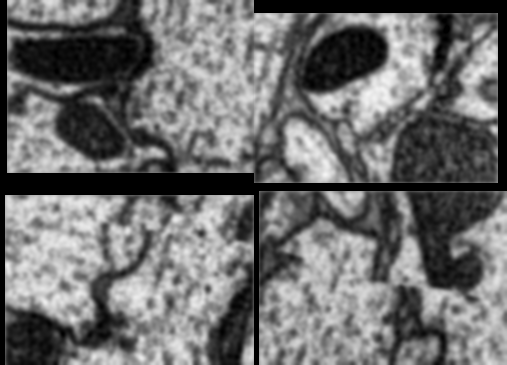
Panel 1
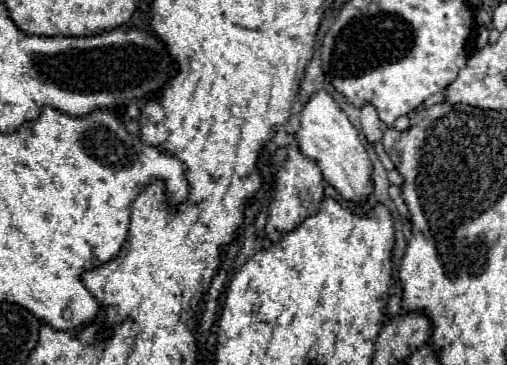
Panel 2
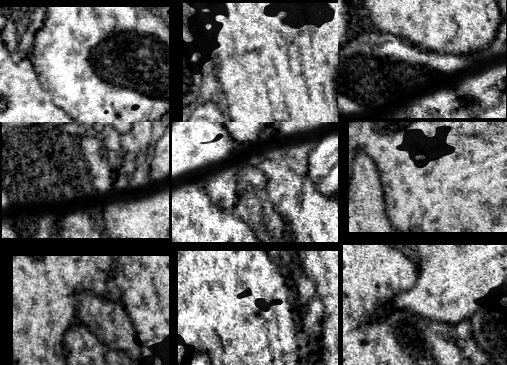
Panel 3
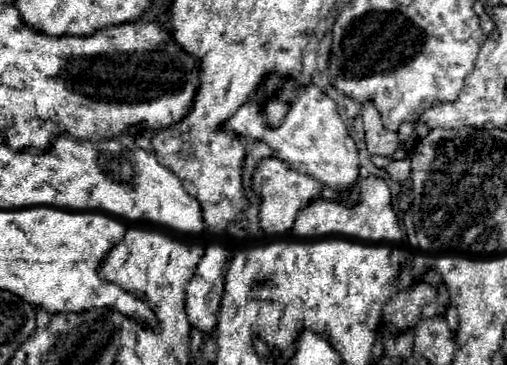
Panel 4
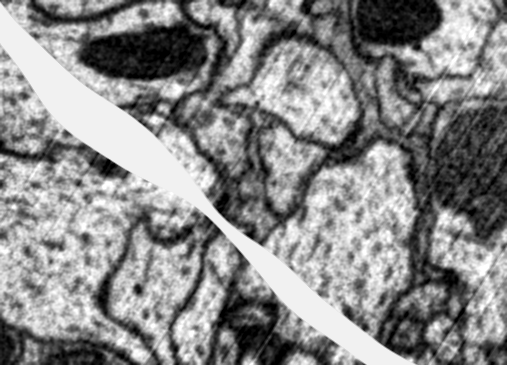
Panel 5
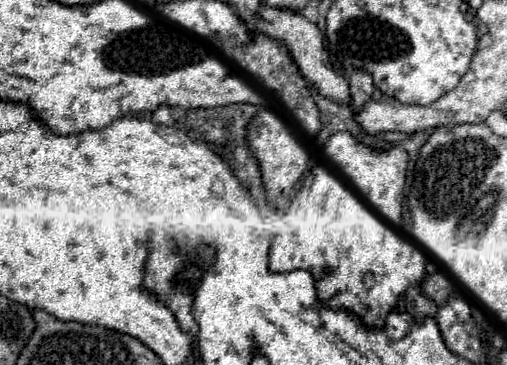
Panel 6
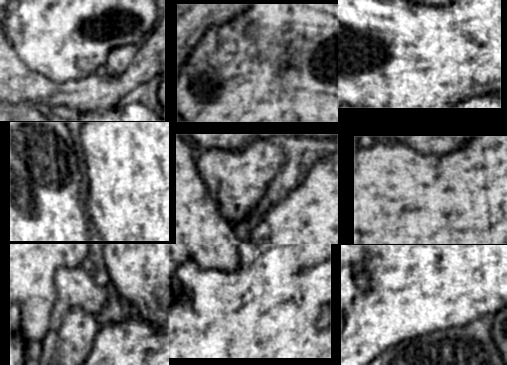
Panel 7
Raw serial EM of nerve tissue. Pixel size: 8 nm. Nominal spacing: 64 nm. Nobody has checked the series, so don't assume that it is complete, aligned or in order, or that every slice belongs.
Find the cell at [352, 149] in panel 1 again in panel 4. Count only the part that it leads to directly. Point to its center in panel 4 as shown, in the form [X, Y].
[379, 143]

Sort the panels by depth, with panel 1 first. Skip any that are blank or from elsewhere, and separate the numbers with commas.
1, 2, 3, 4, 5, 6, 7

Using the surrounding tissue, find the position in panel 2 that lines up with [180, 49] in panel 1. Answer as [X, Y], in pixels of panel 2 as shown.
[188, 61]

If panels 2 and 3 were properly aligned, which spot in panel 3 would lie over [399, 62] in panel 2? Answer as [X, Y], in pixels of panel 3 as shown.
[112, 87]

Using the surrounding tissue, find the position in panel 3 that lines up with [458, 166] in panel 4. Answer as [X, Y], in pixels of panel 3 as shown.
[54, 161]

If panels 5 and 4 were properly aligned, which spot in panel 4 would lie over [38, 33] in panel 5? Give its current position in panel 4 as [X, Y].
[30, 48]

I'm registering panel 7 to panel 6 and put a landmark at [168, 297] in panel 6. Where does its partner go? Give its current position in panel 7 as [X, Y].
[355, 307]

